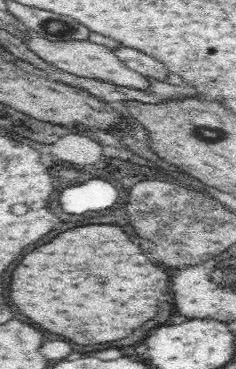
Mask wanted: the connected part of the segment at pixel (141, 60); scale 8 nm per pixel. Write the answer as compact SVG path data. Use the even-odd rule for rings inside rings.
M121 44L113 53L131 70L146 76L149 80L167 82L168 68L155 58Z

